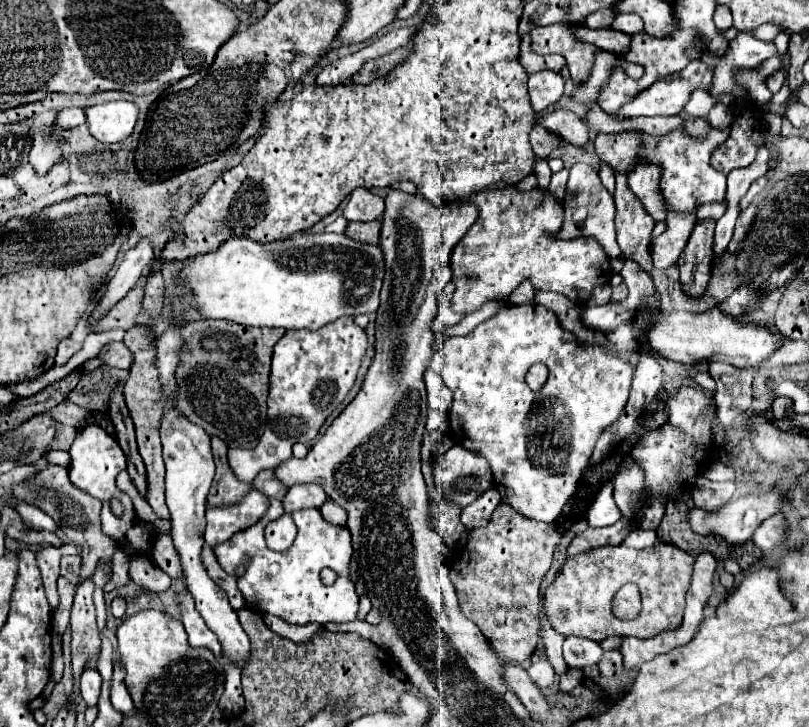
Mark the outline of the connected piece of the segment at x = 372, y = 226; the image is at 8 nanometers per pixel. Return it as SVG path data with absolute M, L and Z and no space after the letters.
M379 220L349 222L349 226L347 226L347 234L351 238L361 238L361 242L379 242L379 232L381 232Z

